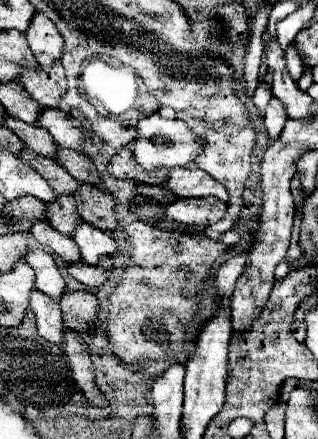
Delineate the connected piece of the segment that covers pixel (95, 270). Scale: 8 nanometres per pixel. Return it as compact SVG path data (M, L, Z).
M101 258L101 264L99 266L87 266L87 264L71 264L67 268L67 272L83 282L85 286L101 286L107 278L109 278L109 272L113 270L113 262L111 258Z

